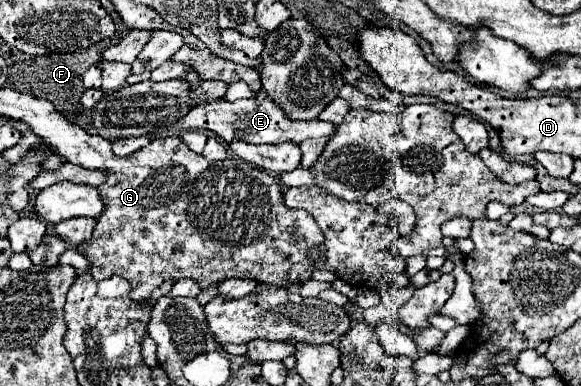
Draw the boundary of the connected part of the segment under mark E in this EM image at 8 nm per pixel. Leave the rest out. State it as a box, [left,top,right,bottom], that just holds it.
[173,98,335,144]

